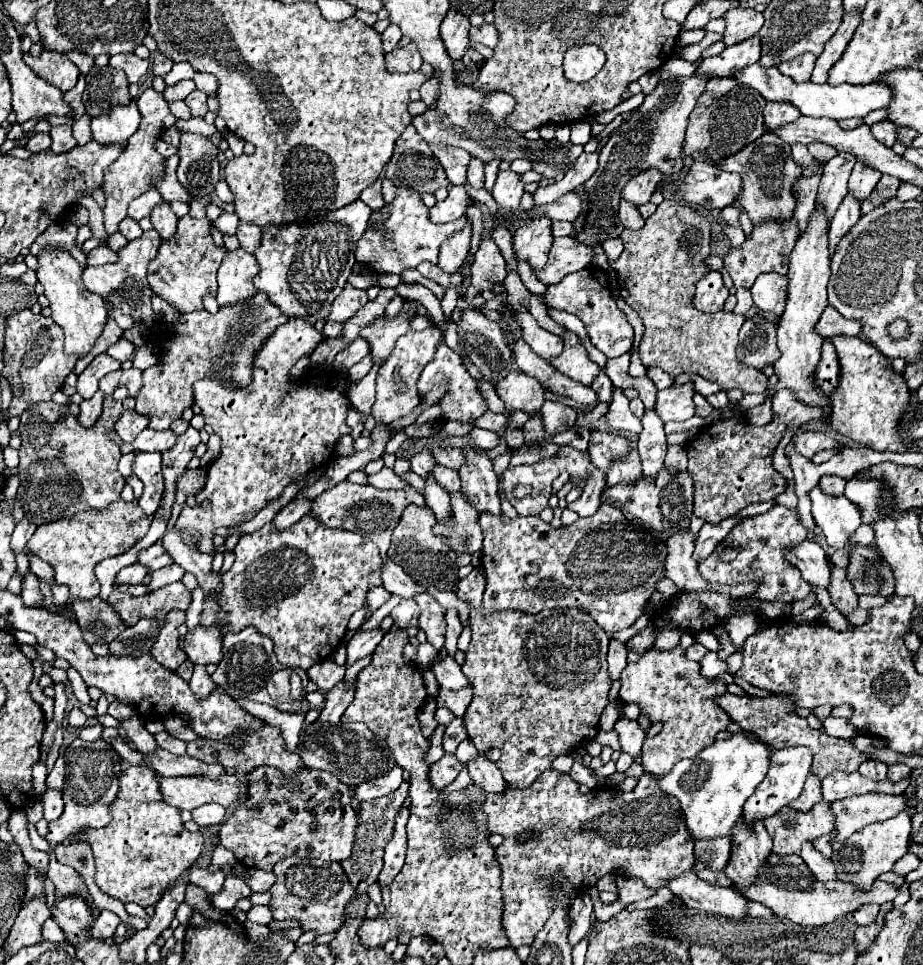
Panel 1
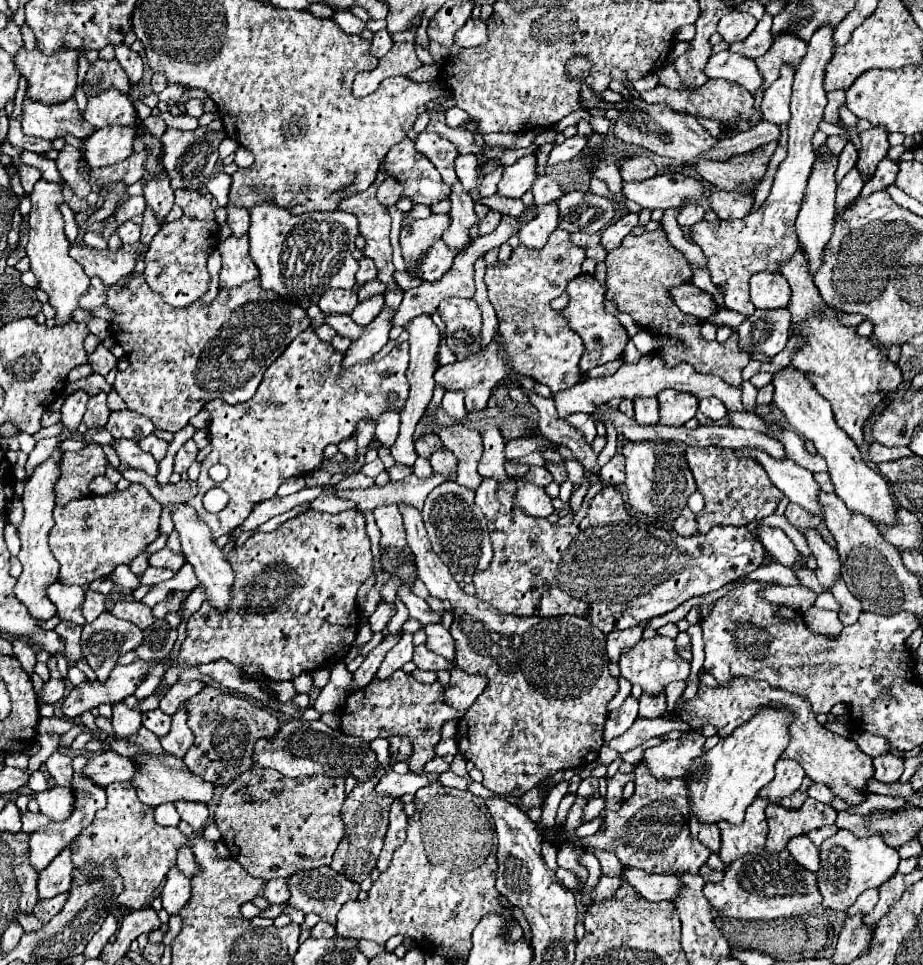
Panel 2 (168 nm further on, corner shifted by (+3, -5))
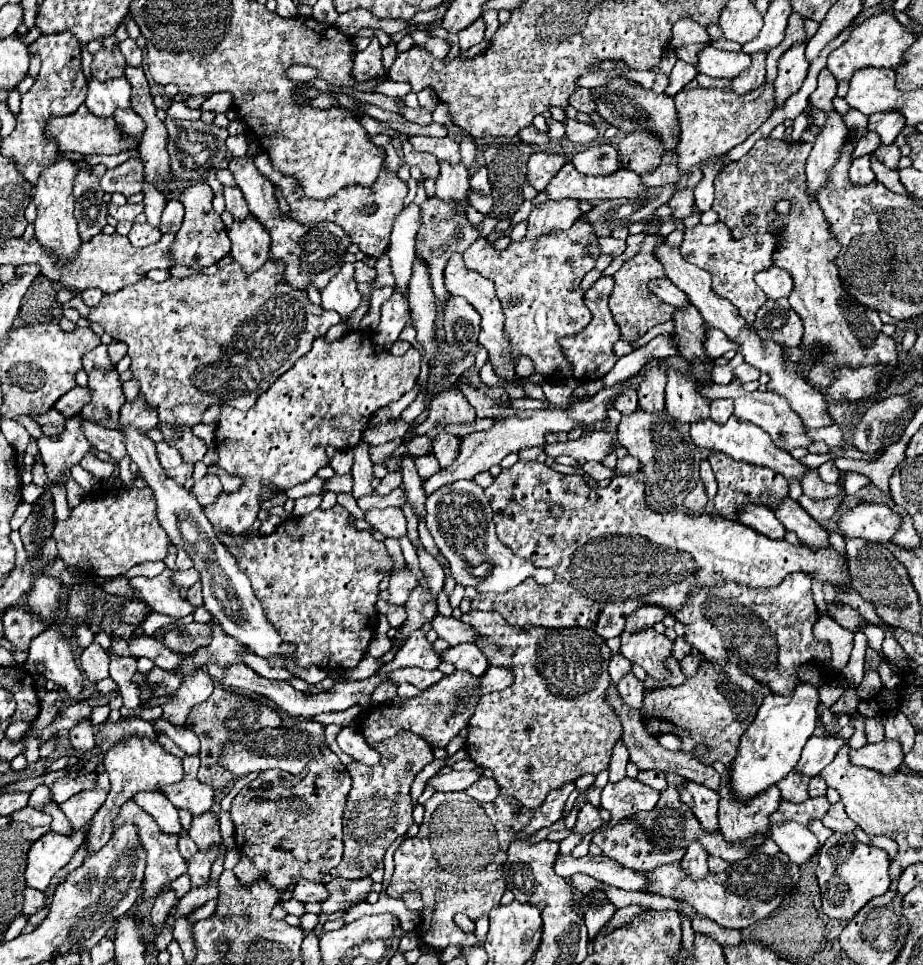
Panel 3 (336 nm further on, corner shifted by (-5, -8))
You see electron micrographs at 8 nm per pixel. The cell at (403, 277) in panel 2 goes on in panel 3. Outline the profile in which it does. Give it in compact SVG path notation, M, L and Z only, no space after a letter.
M356 261L355 266L355 280L357 283L370 282L376 278L376 270L368 267L362 261Z

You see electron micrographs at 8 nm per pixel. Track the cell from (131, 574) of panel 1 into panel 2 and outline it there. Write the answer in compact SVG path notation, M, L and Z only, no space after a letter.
M148 566L148 570L140 576L140 584L154 586L154 584L160 584L160 582L164 582L164 580L174 578L174 574L176 574L176 572L166 570L166 568L152 568L152 566Z

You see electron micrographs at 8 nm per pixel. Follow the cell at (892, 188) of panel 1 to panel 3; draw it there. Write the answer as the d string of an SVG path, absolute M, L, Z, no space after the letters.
M888 145L888 147L878 147L878 151L876 151L876 157L878 157L878 161L882 161L886 167L890 167L890 169L896 169L898 167L898 161L900 161L900 149L898 149L898 145Z

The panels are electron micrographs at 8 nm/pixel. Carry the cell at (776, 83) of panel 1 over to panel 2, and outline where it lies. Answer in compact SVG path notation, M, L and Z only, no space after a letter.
M728 50L712 54L704 72L708 78L724 78L736 82L744 86L750 94L754 94L762 86L762 76L760 72L756 72L754 60L744 54L734 54Z

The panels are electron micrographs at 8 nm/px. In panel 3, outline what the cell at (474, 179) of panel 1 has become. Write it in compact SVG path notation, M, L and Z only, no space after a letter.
M464 139L460 143L460 153L462 153L462 163L470 169L474 165L474 159L476 159L476 145L474 145L474 141Z

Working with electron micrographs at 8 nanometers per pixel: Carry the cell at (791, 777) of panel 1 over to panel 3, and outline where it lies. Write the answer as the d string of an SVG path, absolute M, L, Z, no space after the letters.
M812 735L804 745L802 757L796 763L796 771L800 771L800 775L806 775L806 777L816 777L834 759L842 743L844 739L838 739L838 737Z

